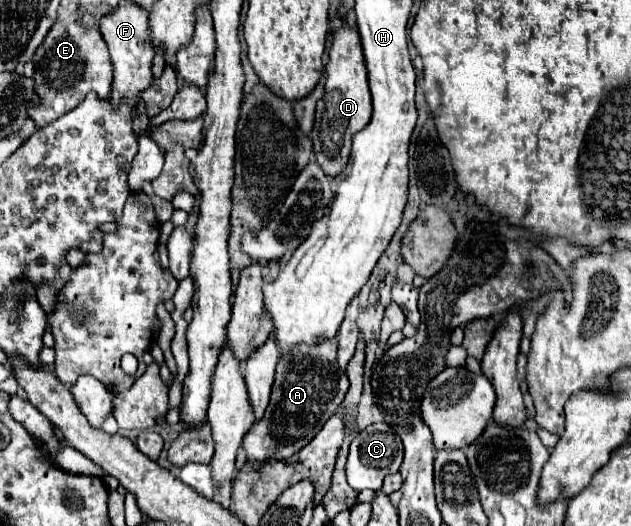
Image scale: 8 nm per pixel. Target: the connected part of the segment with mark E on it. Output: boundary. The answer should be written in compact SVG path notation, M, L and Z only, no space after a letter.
M70 16L66 20L56 20L52 32L44 38L40 48L34 54L36 64L36 90L40 94L40 104L30 108L30 118L36 122L38 128L44 128L52 120L64 116L66 112L74 110L88 92L96 92L100 100L110 96L112 86L112 64L110 54L106 52L106 42L98 28L86 30L80 26L78 16Z

